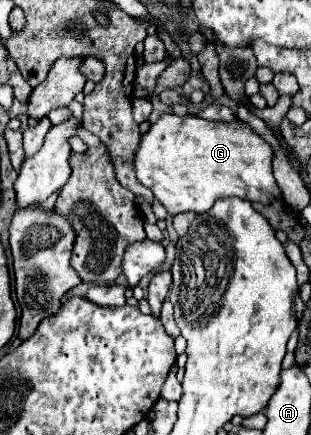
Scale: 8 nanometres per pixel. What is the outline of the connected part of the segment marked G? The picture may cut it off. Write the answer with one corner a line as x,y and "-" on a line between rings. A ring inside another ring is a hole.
166,113
140,137
134,157
134,171
138,181
154,193
170,215
184,211
206,213
220,197
240,197
260,203
270,203
280,197
280,189
272,175
272,147
246,123
210,123
198,115
180,117

